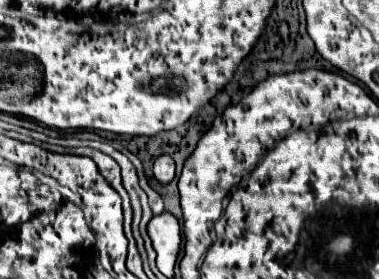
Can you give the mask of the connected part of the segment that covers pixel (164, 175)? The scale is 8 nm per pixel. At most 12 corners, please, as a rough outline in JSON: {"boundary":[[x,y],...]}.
{"boundary":[[159,156],[153,174],[161,184],[175,178],[171,156]]}

